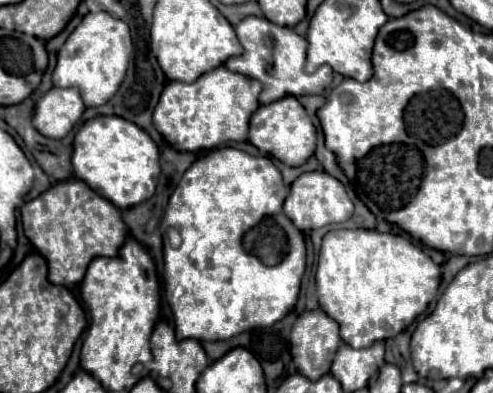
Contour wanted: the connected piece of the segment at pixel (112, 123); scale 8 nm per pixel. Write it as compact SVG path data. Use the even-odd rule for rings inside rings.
M93 117L83 123L73 141L74 176L119 209L139 205L153 197L161 173L159 149L135 123L123 117Z

